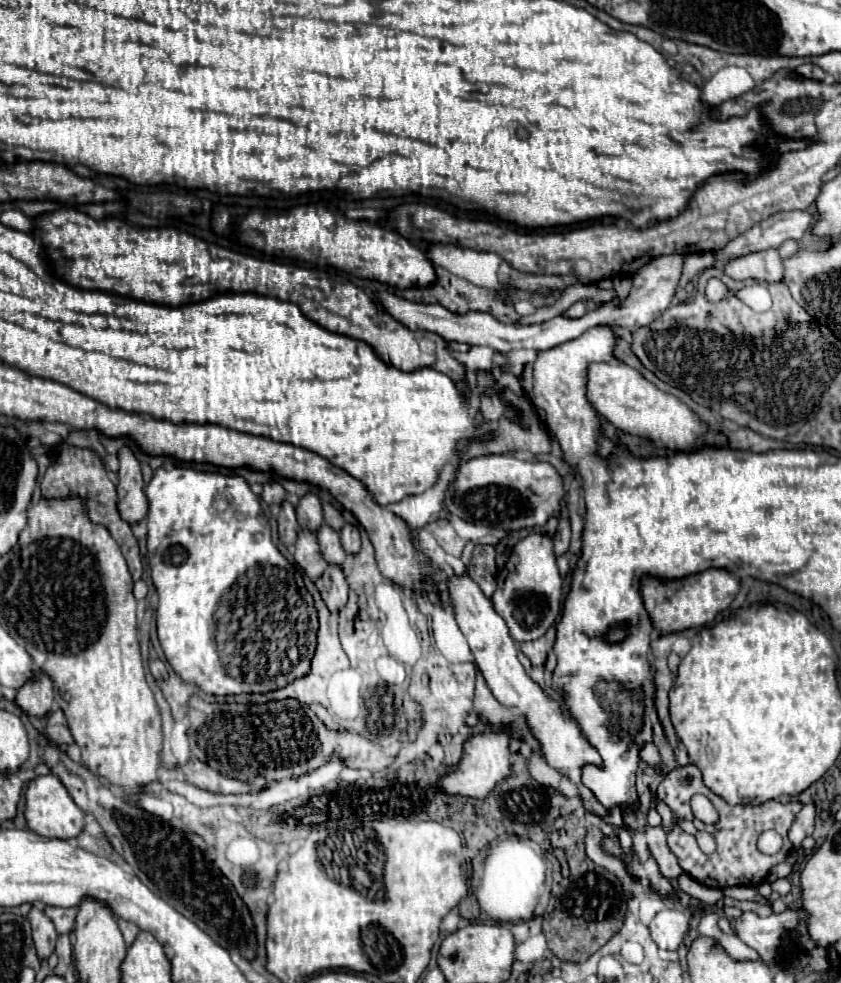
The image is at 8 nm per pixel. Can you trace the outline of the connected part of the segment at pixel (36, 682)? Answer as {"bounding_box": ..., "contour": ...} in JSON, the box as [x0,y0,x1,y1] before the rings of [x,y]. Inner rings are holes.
{"bounding_box":[15,672,53,716],"contour":[[[35,672],[15,696],[19,708],[23,708],[29,716],[47,716],[53,702],[53,682],[45,672]]]}

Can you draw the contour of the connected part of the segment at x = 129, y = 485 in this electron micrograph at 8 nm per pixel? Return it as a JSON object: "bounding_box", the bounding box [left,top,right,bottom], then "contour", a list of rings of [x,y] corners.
{"bounding_box":[119,446,147,524],"contour":[[[123,446],[119,450],[119,512],[129,524],[141,522],[147,516],[147,496],[143,490],[141,464],[135,454]]]}

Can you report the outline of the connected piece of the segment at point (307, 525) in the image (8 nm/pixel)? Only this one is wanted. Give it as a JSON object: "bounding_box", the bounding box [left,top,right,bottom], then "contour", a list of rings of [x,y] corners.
{"bounding_box":[297,492,323,532],"contour":[[[307,492],[299,504],[297,504],[297,520],[299,526],[303,530],[311,530],[317,532],[317,528],[323,524],[323,510],[321,510],[321,502],[313,492]]]}

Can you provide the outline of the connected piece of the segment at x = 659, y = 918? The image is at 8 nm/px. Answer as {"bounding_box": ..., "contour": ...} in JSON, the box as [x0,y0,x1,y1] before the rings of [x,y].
{"bounding_box":[649,908,689,950],"contour":[[[665,908],[653,918],[649,926],[651,938],[661,950],[677,950],[689,928],[689,919],[688,913]]]}

